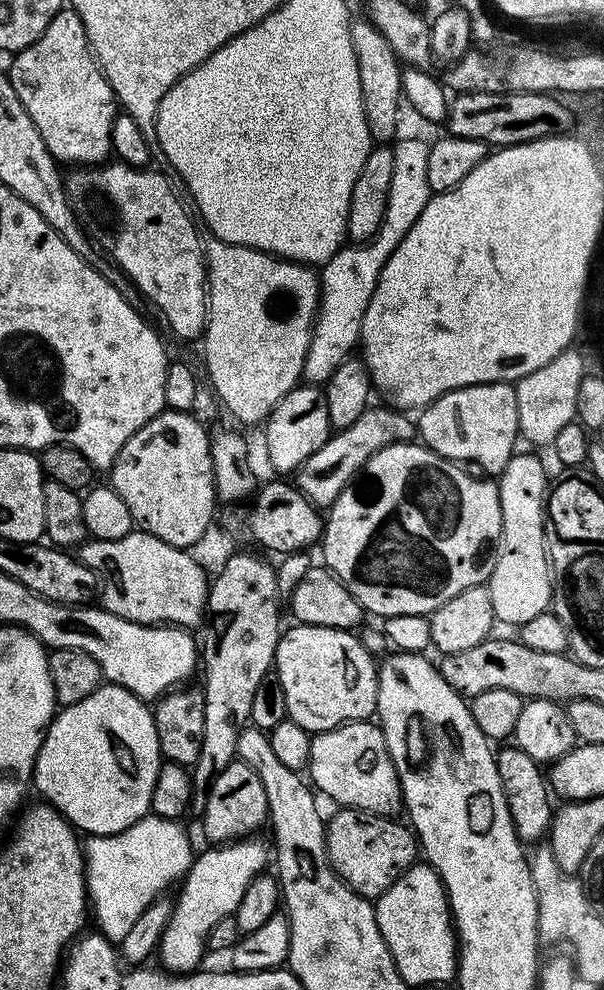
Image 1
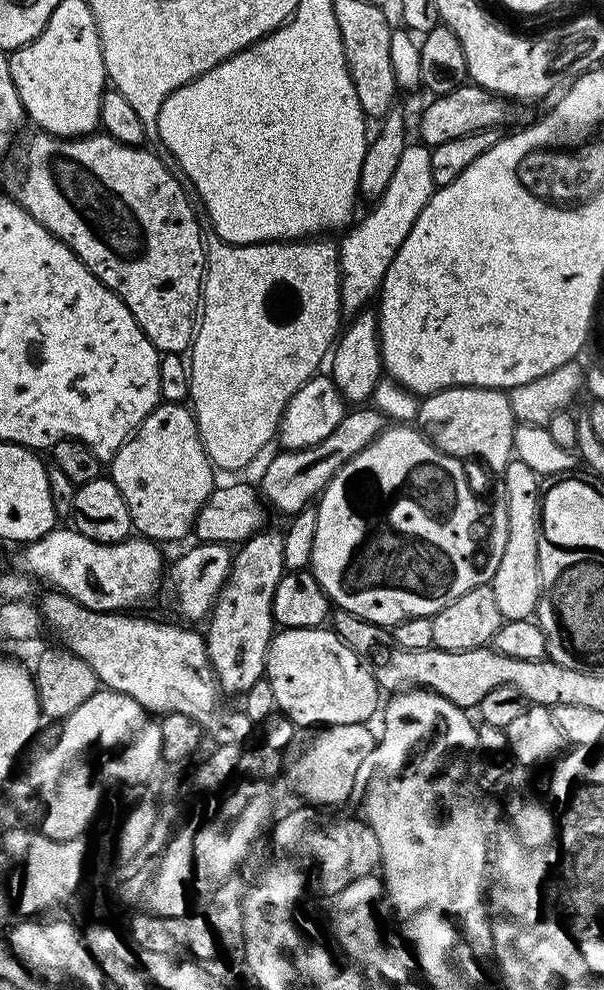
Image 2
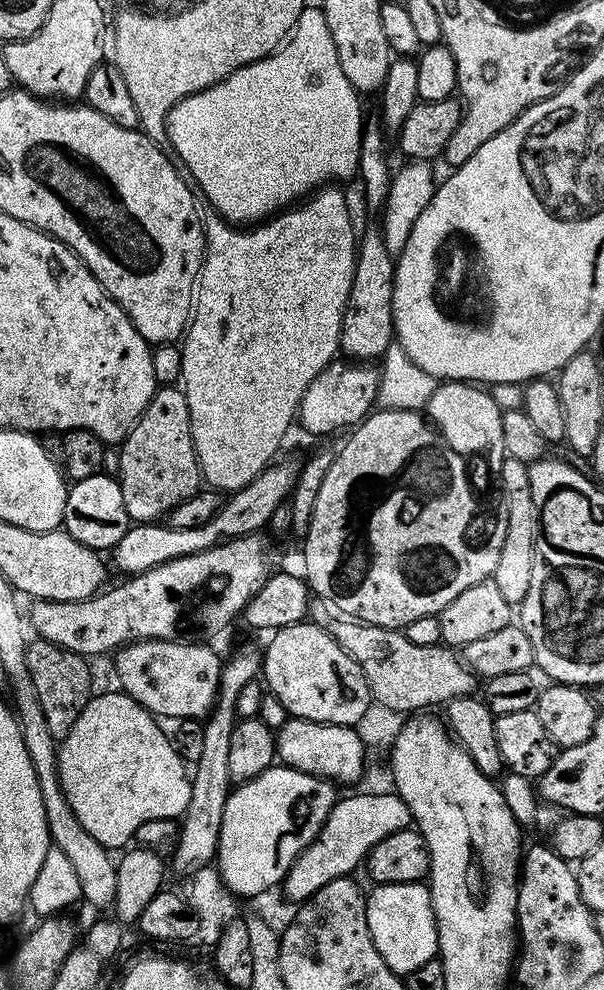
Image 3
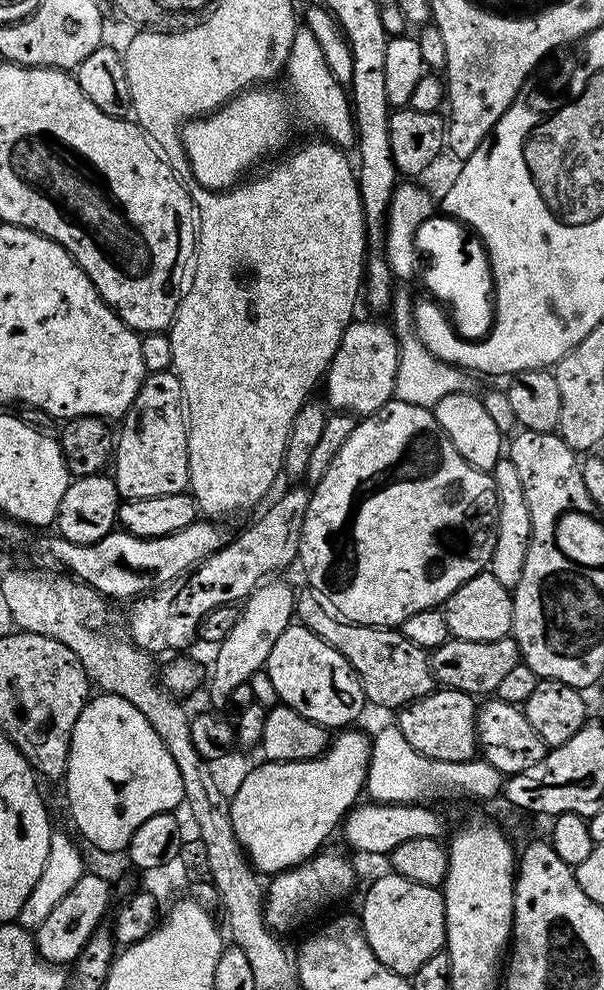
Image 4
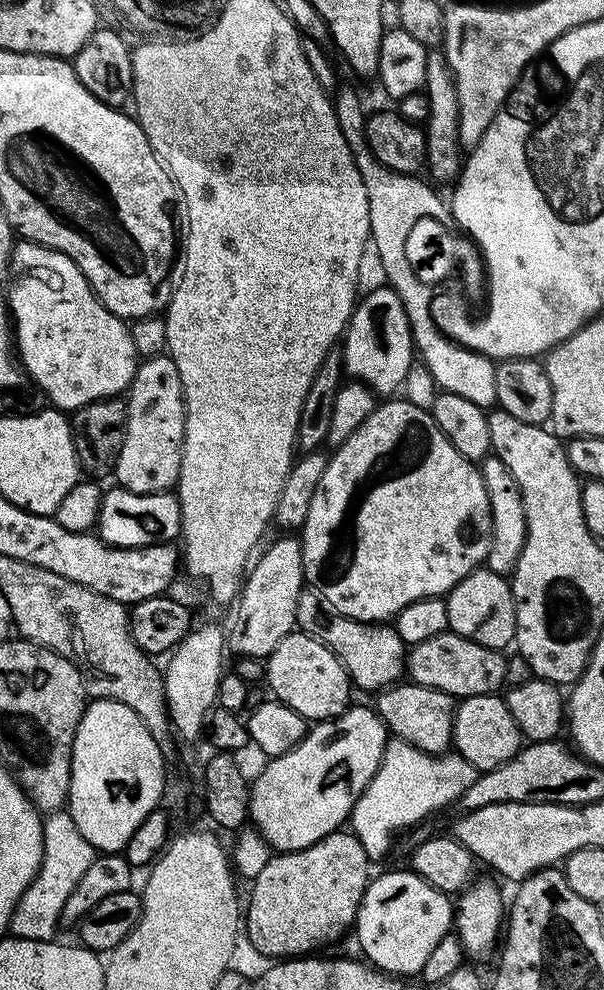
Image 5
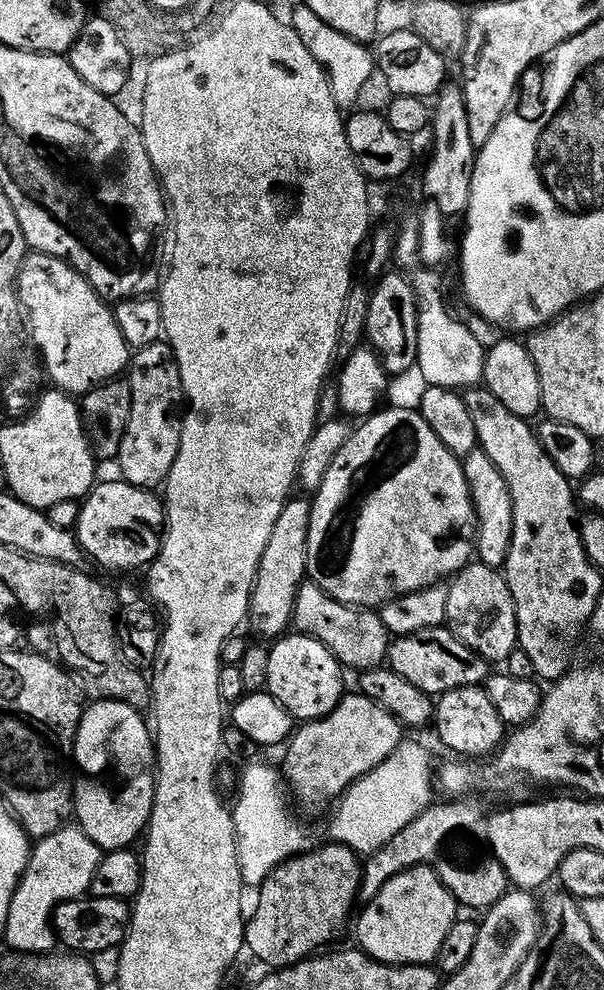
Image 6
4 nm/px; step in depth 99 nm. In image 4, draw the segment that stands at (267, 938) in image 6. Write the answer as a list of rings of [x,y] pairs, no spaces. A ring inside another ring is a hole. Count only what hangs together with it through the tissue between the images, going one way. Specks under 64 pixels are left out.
[[[328,848],[294,868],[275,873],[271,880],[266,886],[265,916],[270,928],[282,932],[324,904],[348,893],[354,884],[354,870],[340,853]]]

